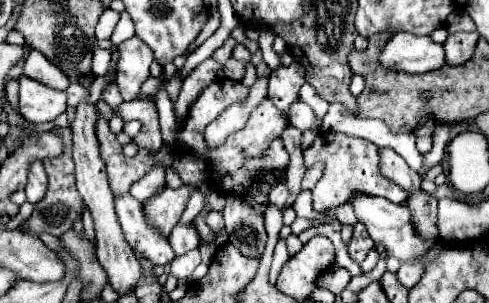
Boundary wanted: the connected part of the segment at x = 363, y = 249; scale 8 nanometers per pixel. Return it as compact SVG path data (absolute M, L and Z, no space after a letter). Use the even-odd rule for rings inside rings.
M356 224L356 226L354 226L354 236L352 236L350 244L348 244L348 254L350 254L350 258L360 264L372 248L374 248L374 242L372 242L372 238L368 236L364 224Z

